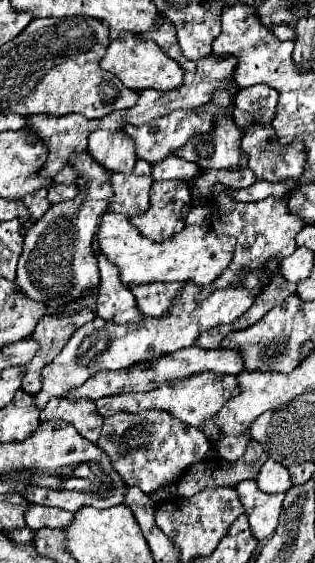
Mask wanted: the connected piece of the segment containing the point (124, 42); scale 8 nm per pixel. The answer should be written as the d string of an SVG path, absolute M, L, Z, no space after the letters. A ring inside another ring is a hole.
M122 32L116 40L110 42L100 66L102 66L102 70L118 76L122 80L122 84L134 92L142 92L146 88L168 92L168 90L178 88L182 84L182 76L184 76L184 70L174 60L170 60L158 48L158 44L154 44L152 40L142 40L130 32Z

